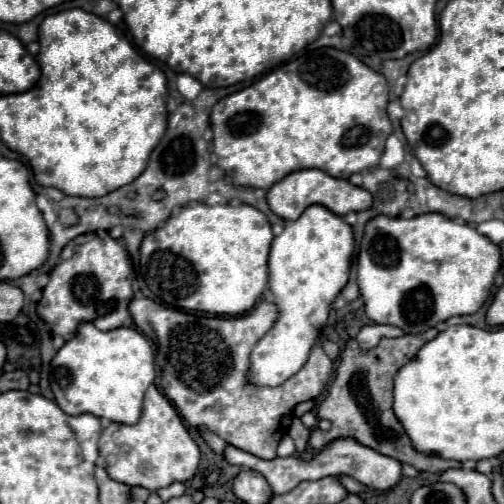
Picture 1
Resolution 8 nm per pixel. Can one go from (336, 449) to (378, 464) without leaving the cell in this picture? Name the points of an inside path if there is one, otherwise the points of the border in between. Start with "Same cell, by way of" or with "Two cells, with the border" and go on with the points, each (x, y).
Same cell, by way of (370, 457)

